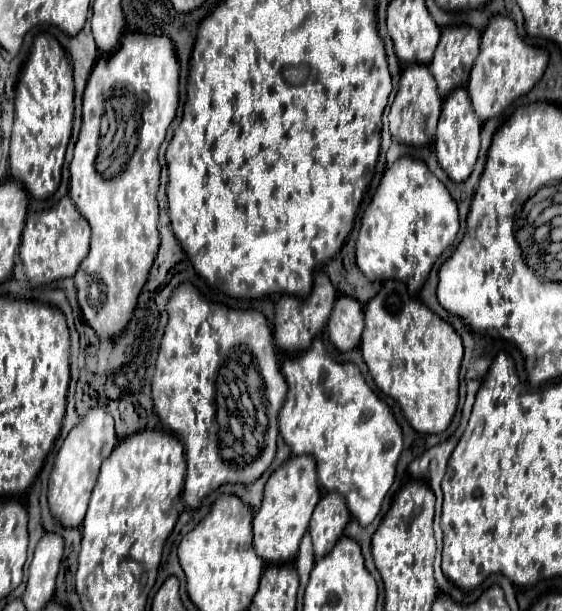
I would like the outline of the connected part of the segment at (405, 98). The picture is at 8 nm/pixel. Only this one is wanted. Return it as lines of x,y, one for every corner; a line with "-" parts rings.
417,63
407,65
399,81
399,91
395,95
395,101
391,103
391,109
389,109
389,129
393,139
397,143
405,143
413,147
423,147
431,143
435,137
439,115
441,115
441,103
443,101
437,93
435,79
429,73
429,67
417,65

